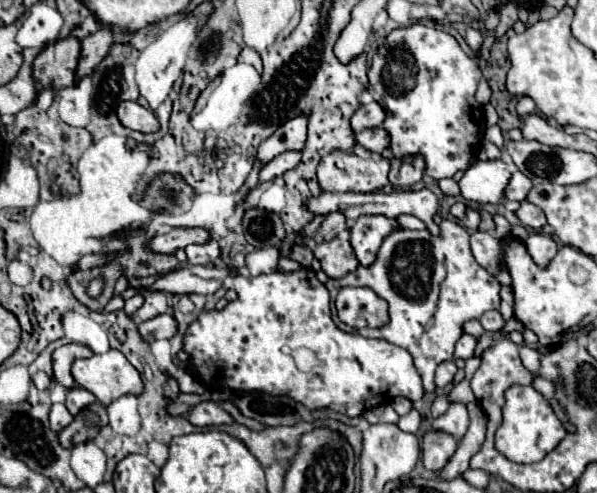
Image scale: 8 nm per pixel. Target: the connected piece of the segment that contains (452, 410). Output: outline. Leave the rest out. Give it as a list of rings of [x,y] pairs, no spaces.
[[[451,404],[449,410],[443,416],[439,416],[437,420],[433,420],[431,426],[433,426],[433,430],[451,434],[457,440],[461,440],[469,426],[469,414],[467,414],[465,404]]]

